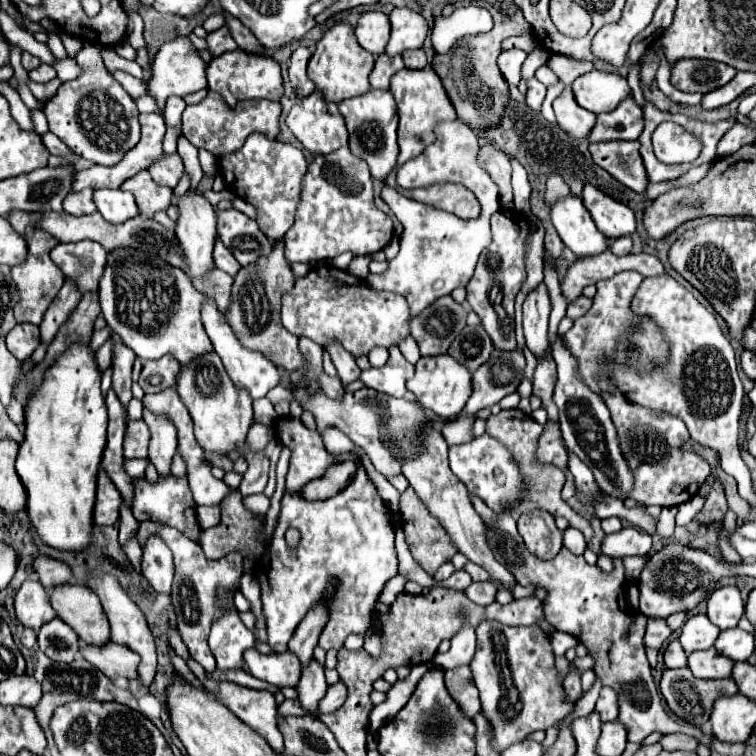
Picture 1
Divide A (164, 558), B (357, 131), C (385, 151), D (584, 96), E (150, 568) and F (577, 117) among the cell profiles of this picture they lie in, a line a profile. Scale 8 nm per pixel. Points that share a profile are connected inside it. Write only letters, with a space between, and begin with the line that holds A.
A E
B C
D
F

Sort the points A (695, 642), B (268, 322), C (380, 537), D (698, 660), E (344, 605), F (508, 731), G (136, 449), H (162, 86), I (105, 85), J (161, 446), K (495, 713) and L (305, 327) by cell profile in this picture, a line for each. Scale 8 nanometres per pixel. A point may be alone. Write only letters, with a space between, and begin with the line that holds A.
A
B
C E
D
F K
G
H
I
J
L

